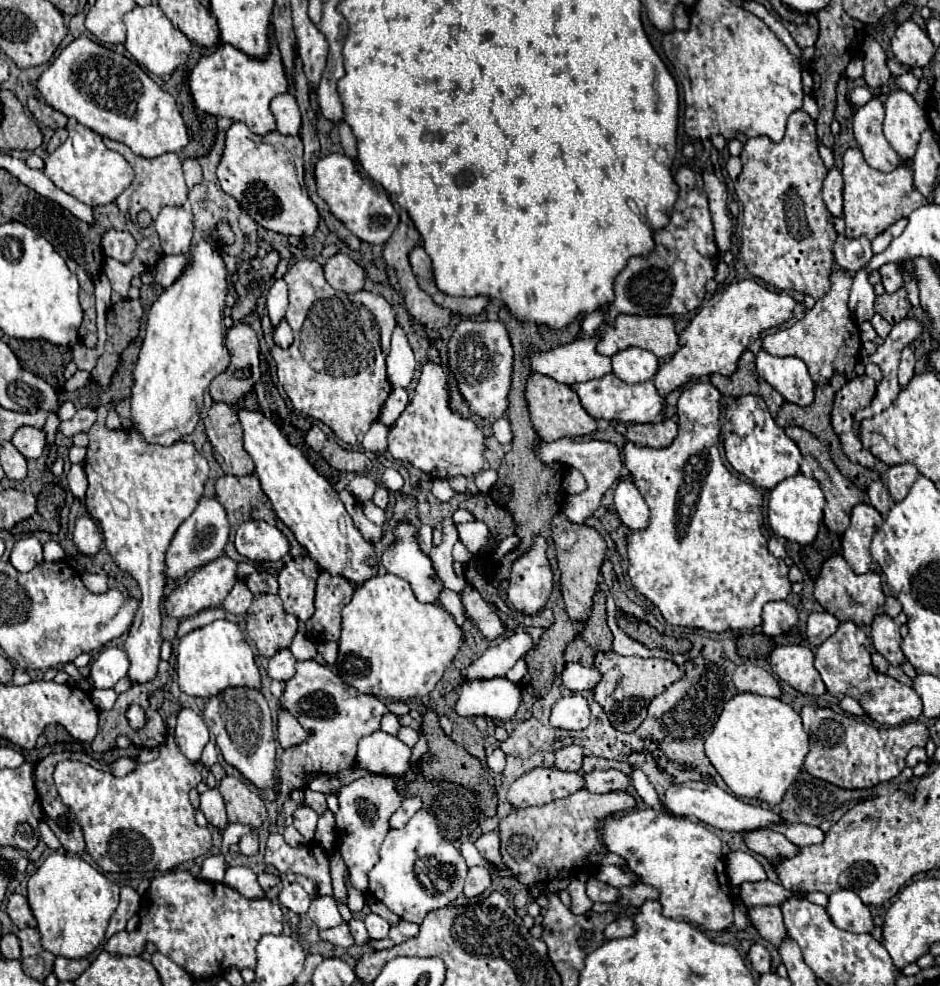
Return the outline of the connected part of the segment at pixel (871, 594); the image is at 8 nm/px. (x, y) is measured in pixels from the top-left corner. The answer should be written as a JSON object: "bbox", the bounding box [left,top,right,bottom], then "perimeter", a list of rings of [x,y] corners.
{"bbox":[814,555,886,627],"perimeter":[[[836,555],[822,565],[820,577],[816,579],[814,597],[822,605],[822,609],[832,613],[838,621],[854,621],[860,627],[870,625],[876,615],[882,615],[884,613],[884,601],[886,601],[880,575],[878,573],[856,575],[842,555]]]}

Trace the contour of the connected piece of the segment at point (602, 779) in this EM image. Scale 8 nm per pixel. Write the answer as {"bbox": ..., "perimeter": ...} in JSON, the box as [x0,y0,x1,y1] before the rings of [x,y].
{"bbox":[582,769,630,793],"perimeter":[[[616,769],[582,773],[582,777],[586,781],[586,789],[592,793],[608,793],[608,791],[618,791],[618,789],[628,789],[628,785],[630,785],[630,777]]]}

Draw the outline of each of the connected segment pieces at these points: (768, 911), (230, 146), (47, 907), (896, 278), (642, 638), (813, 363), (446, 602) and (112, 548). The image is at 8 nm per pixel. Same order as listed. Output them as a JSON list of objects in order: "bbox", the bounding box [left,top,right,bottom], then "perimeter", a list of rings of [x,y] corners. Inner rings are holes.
[{"bbox":[748,907,788,947],"perimeter":[[[750,907],[748,917],[752,925],[758,929],[758,933],[774,947],[778,947],[784,939],[788,939],[780,907]]]},{"bbox":[216,122,320,235],"perimeter":[[[233,122],[226,133],[226,149],[216,169],[222,189],[232,195],[240,207],[264,229],[280,235],[314,235],[320,215],[316,205],[310,201],[307,189],[297,179],[290,152],[303,152],[299,135],[283,136],[278,131],[270,135],[256,135],[243,122]],[[272,137],[272,139],[270,139]]]},{"bbox":[28,851,120,959],"perimeter":[[[54,851],[42,863],[42,867],[28,879],[28,905],[32,909],[32,915],[38,921],[42,947],[46,951],[50,951],[54,955],[62,955],[66,959],[88,957],[104,941],[108,921],[118,907],[118,891],[120,891],[120,887],[116,883],[108,881],[98,869],[94,869],[84,859],[70,857],[70,855]]]},{"bbox":[880,263,904,293],"perimeter":[[[888,263],[880,269],[880,275],[882,275],[882,285],[886,287],[886,293],[894,293],[898,291],[904,283],[902,283],[902,275],[898,271],[898,265],[896,263]]]},{"bbox":[616,611,692,653],"perimeter":[[[624,611],[616,613],[616,621],[618,621],[618,627],[628,637],[636,639],[638,643],[642,643],[650,649],[664,649],[664,651],[670,651],[670,653],[686,653],[692,647],[692,643],[688,639],[666,637],[666,635],[658,633],[654,627],[650,627],[646,621],[638,621],[636,617],[630,617]]]},{"bbox":[762,271,860,385],"perimeter":[[[836,271],[832,273],[832,287],[830,291],[816,301],[812,309],[806,311],[802,321],[796,321],[790,329],[780,329],[770,333],[762,339],[762,349],[776,357],[798,357],[806,363],[810,377],[816,385],[828,383],[836,373],[846,375],[846,379],[856,377],[854,365],[860,357],[860,333],[858,325],[850,315],[848,309],[848,293],[852,287],[852,273],[850,271]]]},{"bbox":[440,589,466,627],"perimeter":[[[444,589],[442,597],[440,597],[440,605],[450,613],[450,617],[454,619],[454,623],[456,623],[458,627],[462,627],[462,625],[466,623],[466,609],[464,609],[464,605],[462,605],[462,599],[460,599],[454,591]]]},{"bbox":[84,405,208,683],"perimeter":[[[110,405],[96,409],[96,423],[88,431],[90,445],[86,447],[84,469],[88,475],[86,509],[94,521],[100,523],[104,545],[120,569],[130,573],[140,591],[142,601],[134,623],[124,641],[130,661],[128,677],[132,683],[146,683],[156,677],[160,663],[160,601],[164,597],[164,569],[168,545],[204,493],[208,479],[208,463],[188,441],[176,441],[170,447],[146,443],[144,437],[132,429],[108,429],[104,425]]]}]

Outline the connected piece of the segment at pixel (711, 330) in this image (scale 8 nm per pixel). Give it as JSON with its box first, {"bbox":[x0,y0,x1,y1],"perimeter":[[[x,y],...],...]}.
{"bbox":[654,281,796,397],"perimeter":[[[738,281],[726,285],[722,291],[718,291],[690,321],[690,325],[680,335],[680,351],[660,365],[654,385],[662,397],[666,397],[670,391],[698,381],[704,375],[732,375],[738,367],[740,355],[760,337],[762,331],[774,329],[784,325],[792,319],[796,307],[796,299],[786,293],[770,291],[756,281]]]}

